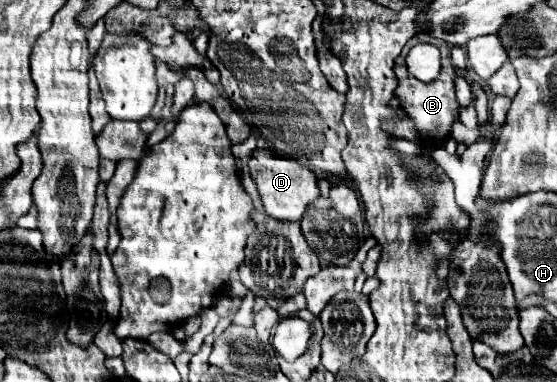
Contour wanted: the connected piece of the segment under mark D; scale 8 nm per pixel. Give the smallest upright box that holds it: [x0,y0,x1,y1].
[249,150,319,222]

